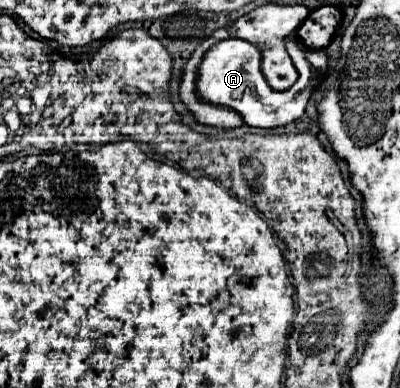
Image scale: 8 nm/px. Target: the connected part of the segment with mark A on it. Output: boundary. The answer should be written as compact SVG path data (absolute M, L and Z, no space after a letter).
M229 38L217 42L209 48L197 70L195 94L199 100L215 106L225 106L235 110L247 126L255 128L275 128L295 122L309 102L313 92L313 80L319 80L327 72L327 54L325 50L307 50L299 44L297 38L287 38L287 52L293 58L293 64L299 72L299 80L285 92L275 92L269 88L267 80L261 74L261 54L251 42L243 42L239 38Z

